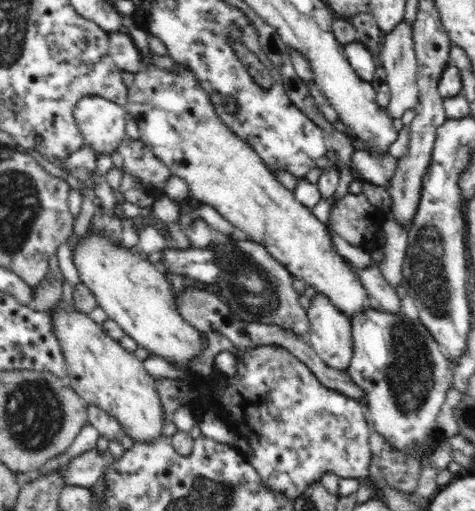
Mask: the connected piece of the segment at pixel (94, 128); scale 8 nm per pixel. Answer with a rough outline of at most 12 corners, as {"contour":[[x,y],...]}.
{"contour":[[99,95],[73,107],[81,136],[110,155],[126,138],[127,113]]}

